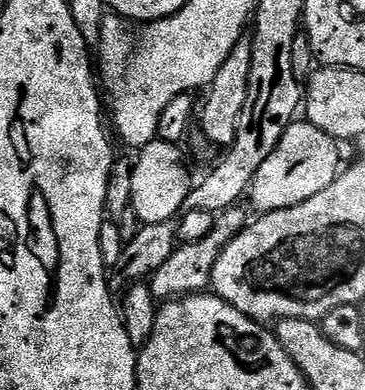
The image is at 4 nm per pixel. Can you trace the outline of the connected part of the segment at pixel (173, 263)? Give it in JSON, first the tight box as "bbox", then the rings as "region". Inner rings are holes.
{"bbox":[150,205,250,301],"region":[[[235,205],[217,214],[214,229],[210,229],[210,233],[202,237],[202,241],[177,245],[174,253],[170,253],[170,258],[150,277],[152,295],[157,301],[183,299],[186,295],[202,295],[211,288],[214,265],[218,257],[222,257],[226,245],[230,245],[234,237],[241,235],[250,222],[250,216],[242,208],[243,206]]]}

